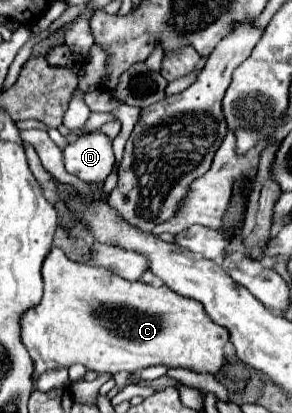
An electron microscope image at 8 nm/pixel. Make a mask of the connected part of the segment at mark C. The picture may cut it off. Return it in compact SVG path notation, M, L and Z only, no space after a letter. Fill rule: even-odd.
M52 247L42 265L44 279L44 297L38 307L30 307L22 313L20 329L22 343L28 349L34 361L34 385L40 375L50 369L68 367L74 363L82 363L86 369L96 371L98 375L110 373L116 375L120 371L140 373L146 367L164 365L168 369L180 367L190 369L194 373L212 373L216 375L226 365L224 345L230 339L230 333L216 325L202 309L202 303L182 297L168 289L166 285L148 285L142 281L124 281L112 275L108 269L92 267L88 263L70 261L62 249Z

